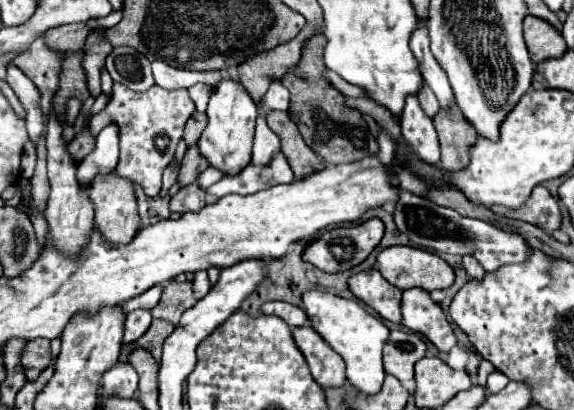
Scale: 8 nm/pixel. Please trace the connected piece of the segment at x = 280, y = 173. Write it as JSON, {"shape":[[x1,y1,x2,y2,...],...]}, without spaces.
{"shape":[[276,151,272,155,272,161,264,167,248,165,238,177,224,177,222,181,208,187,208,193,216,197,224,197,228,193,238,195,252,195,262,189,270,189,280,183,292,183,296,177,288,165,288,159,282,151]]}

